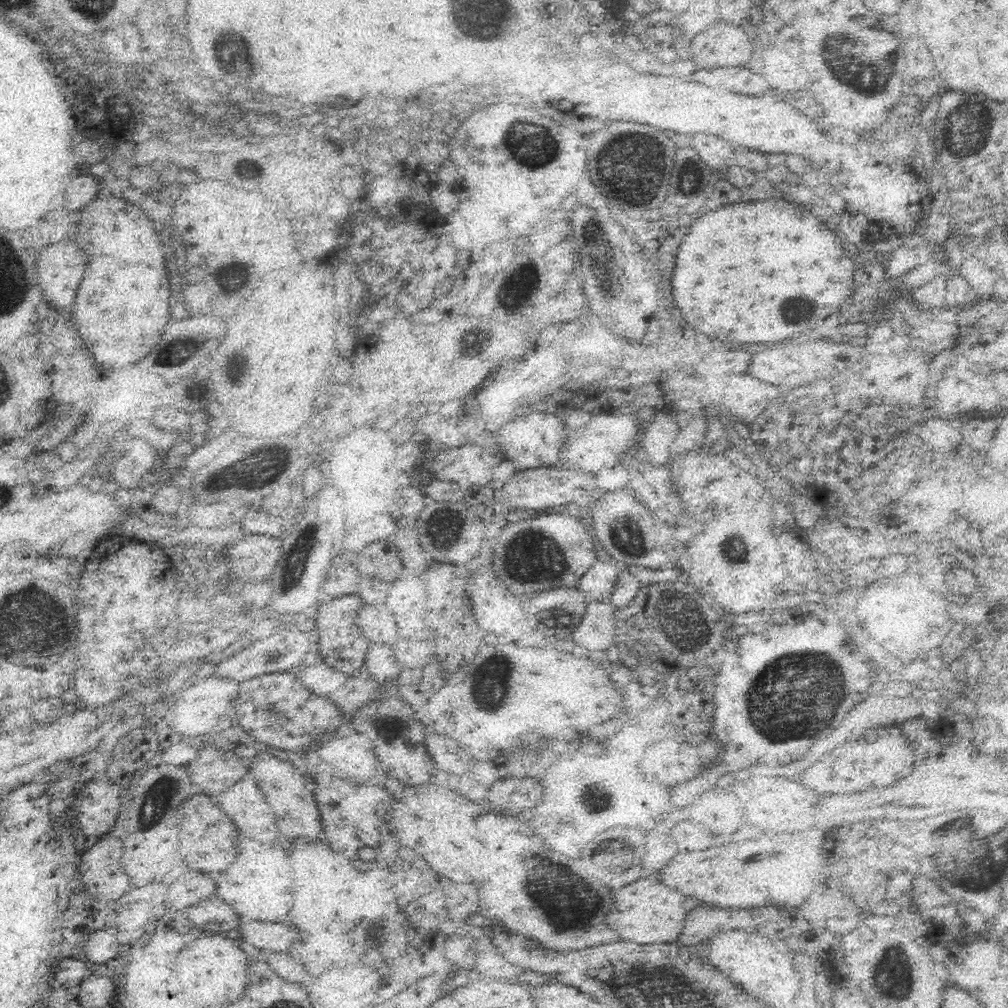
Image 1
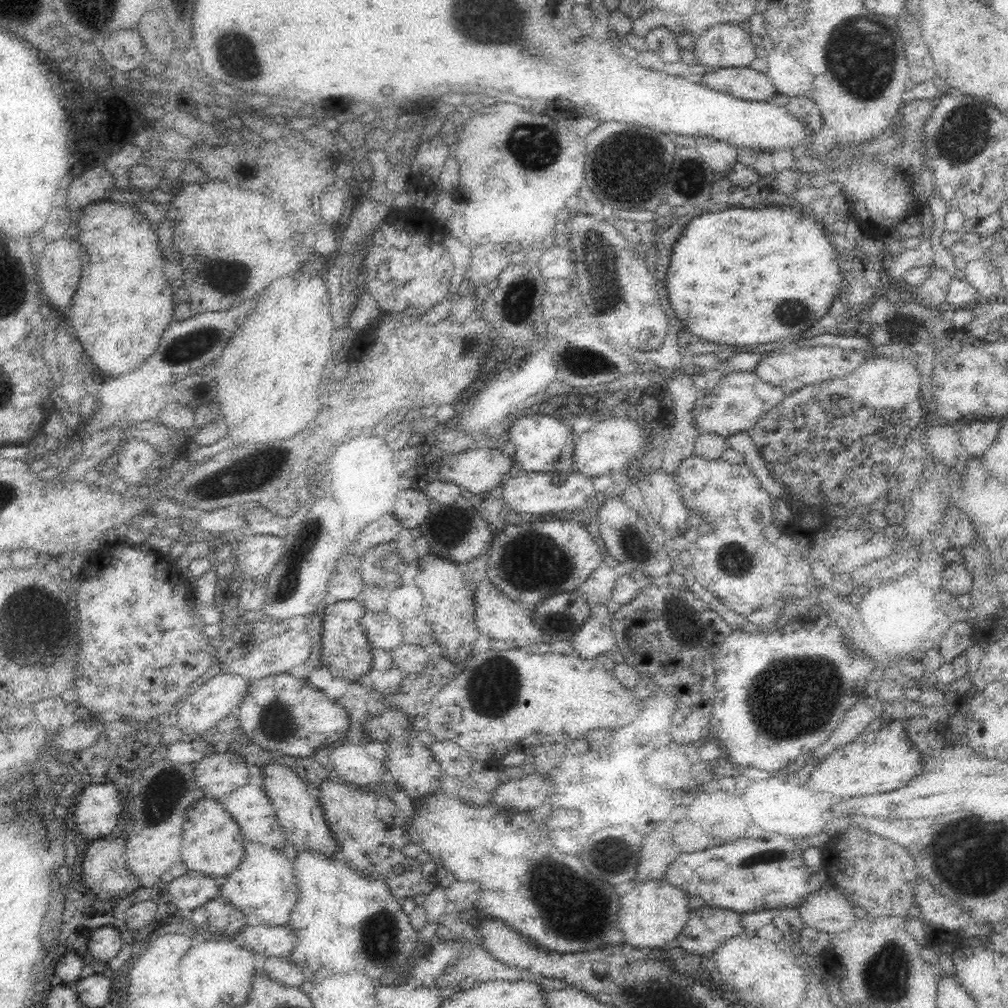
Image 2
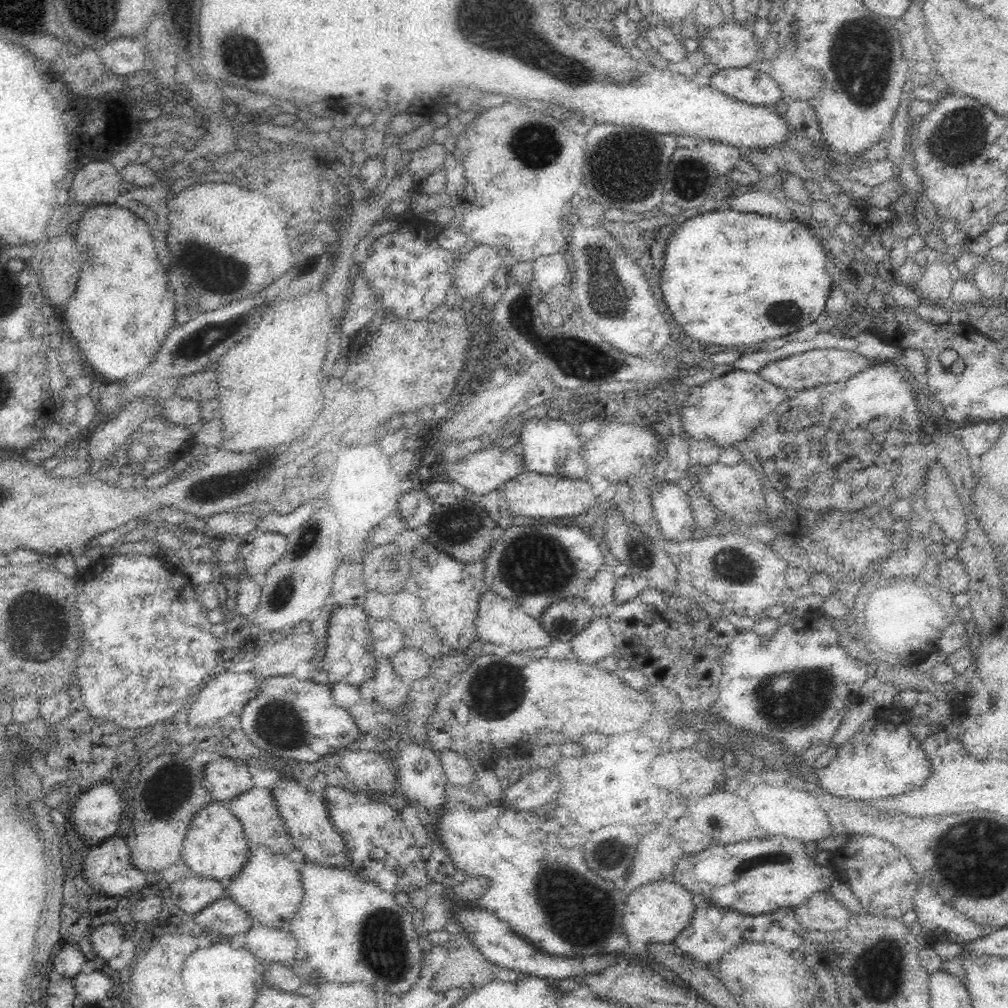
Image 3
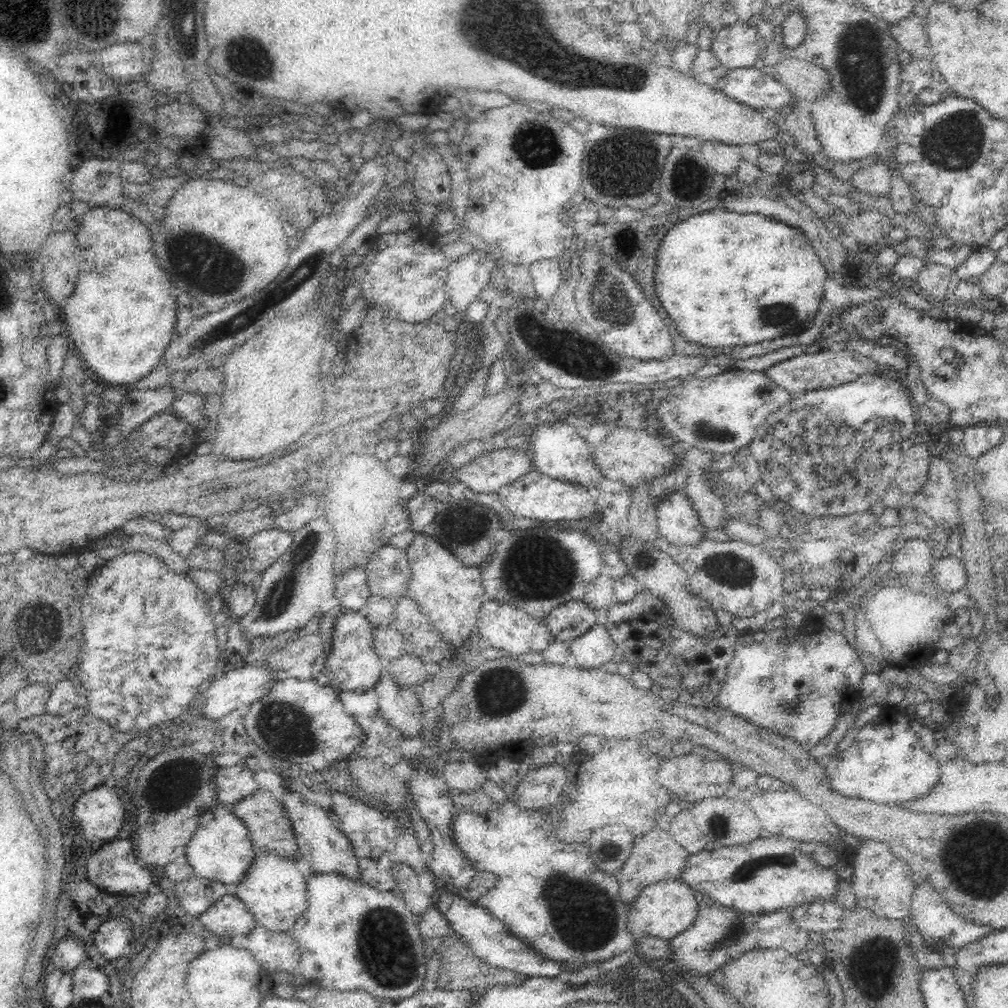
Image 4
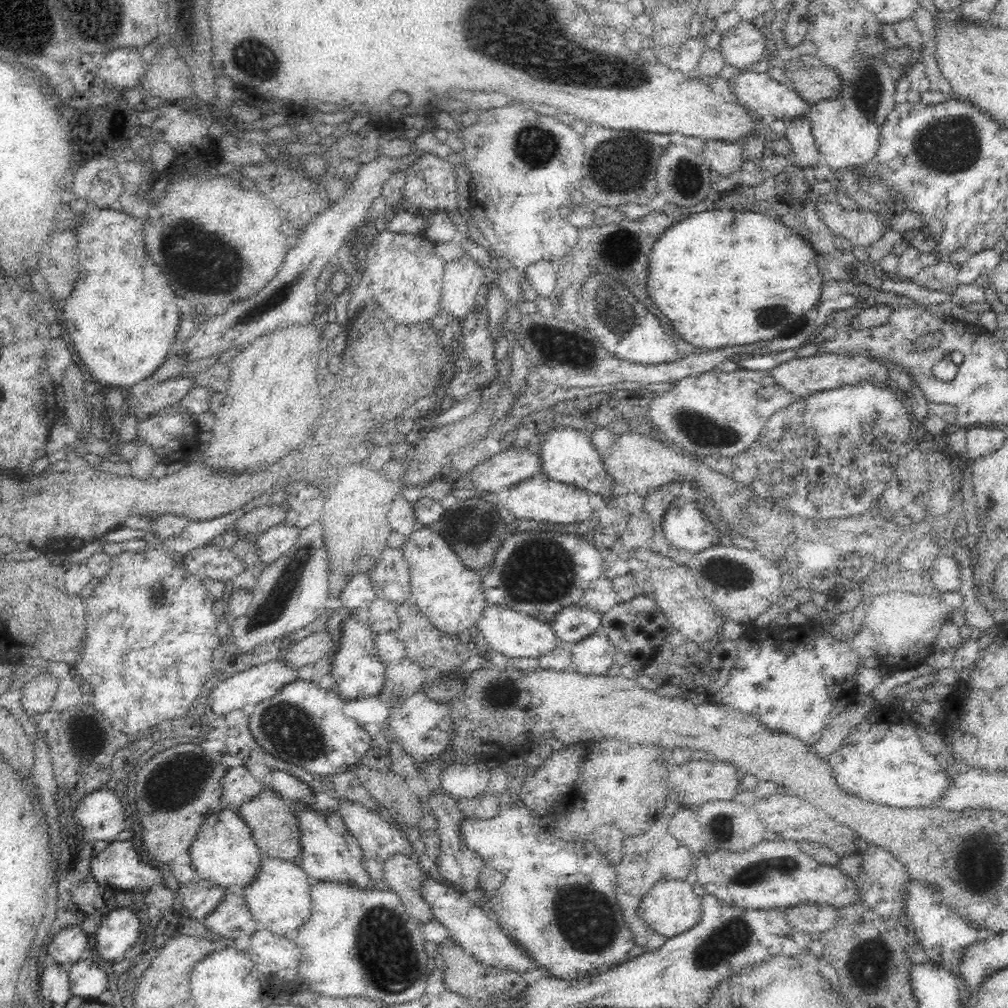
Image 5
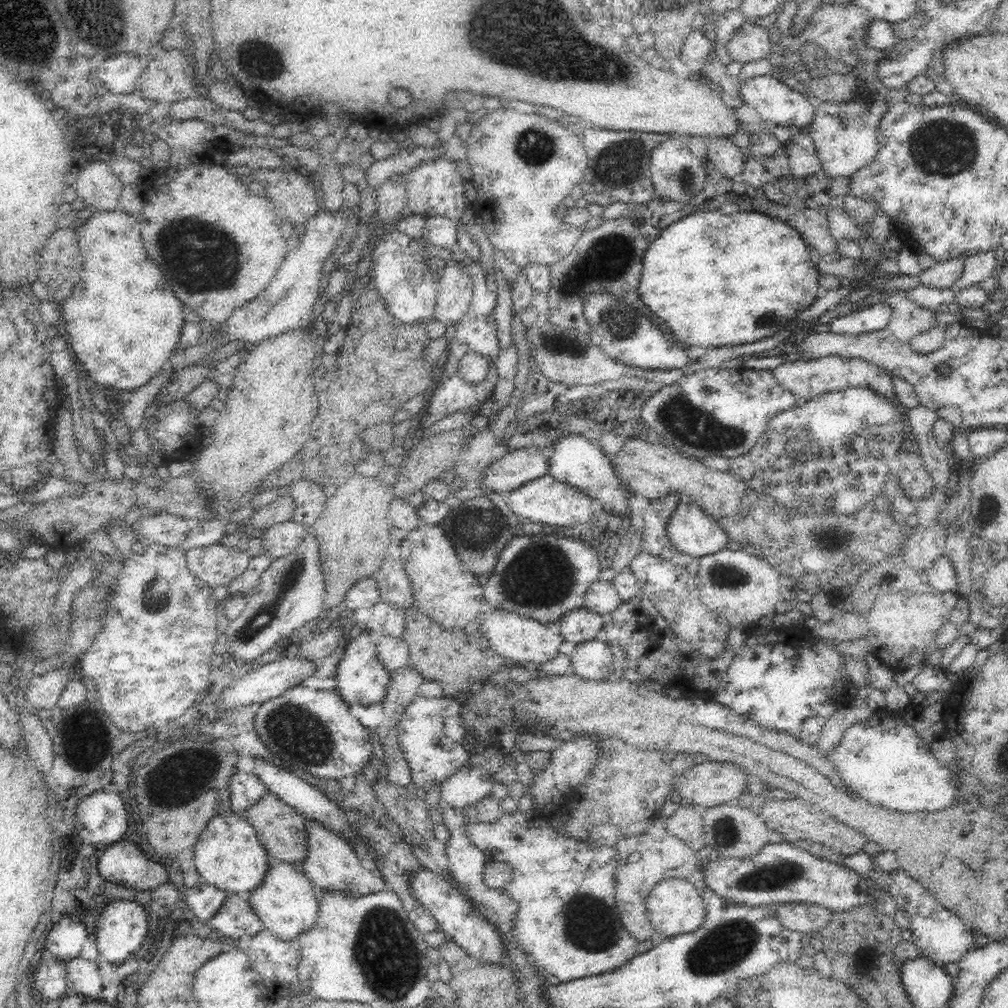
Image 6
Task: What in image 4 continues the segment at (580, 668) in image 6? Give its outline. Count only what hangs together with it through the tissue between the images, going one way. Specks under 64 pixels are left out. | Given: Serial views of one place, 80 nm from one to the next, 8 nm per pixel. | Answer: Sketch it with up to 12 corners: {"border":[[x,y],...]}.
{"border":[[601,622],[569,643],[572,664],[610,668],[619,649]]}

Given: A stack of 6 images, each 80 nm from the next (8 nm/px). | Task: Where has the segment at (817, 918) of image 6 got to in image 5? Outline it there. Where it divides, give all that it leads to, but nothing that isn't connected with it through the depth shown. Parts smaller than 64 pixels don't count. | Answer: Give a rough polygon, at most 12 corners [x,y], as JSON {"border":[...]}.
{"border":[[804,903],[784,909],[790,926],[817,937],[839,909]]}

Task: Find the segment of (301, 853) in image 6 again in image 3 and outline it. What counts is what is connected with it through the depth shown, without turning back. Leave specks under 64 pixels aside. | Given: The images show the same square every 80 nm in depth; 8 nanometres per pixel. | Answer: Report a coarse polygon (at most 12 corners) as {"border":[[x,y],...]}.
{"border":[[254,786],[225,804],[250,846],[294,856],[270,788]]}

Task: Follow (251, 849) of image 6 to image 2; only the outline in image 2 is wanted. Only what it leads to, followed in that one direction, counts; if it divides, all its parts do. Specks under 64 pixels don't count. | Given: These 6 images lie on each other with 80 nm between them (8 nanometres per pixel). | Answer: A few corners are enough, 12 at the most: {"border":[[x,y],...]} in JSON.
{"border":[[220,800],[183,814],[180,870],[219,880],[246,842]]}

